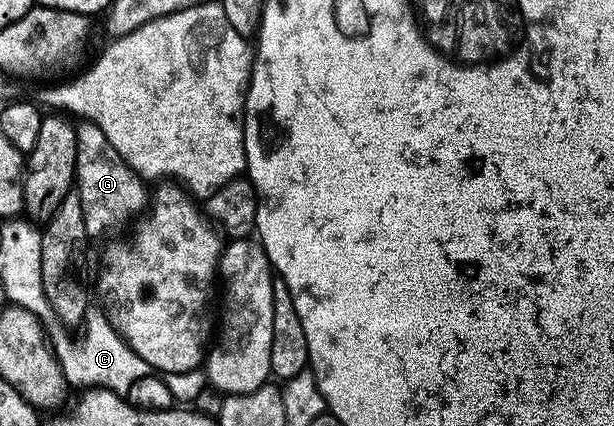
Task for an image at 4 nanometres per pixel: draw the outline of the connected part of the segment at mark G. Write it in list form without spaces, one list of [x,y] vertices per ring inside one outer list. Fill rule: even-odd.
[[[82,120],[76,126],[77,131],[77,175],[75,192],[81,196],[83,219],[90,235],[97,235],[104,229],[113,229],[121,225],[137,208],[147,201],[146,182],[127,162],[107,143],[107,135],[99,131],[95,123]]]

